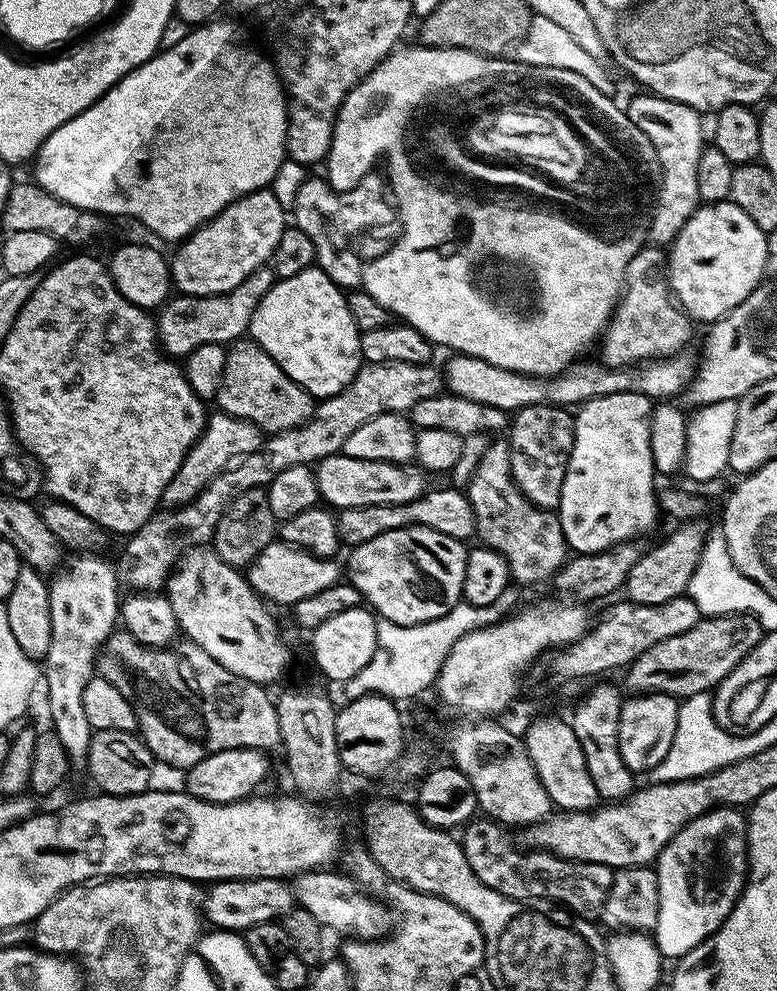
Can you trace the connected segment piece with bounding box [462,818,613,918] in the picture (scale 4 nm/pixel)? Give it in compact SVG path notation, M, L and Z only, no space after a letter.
M476 818L463 829L462 847L470 870L490 890L498 890L515 900L551 900L580 918L596 918L604 911L604 903L612 885L613 869L605 864L584 864L580 860L563 860L553 852L521 850L504 836L488 840L488 832L497 831L496 821Z

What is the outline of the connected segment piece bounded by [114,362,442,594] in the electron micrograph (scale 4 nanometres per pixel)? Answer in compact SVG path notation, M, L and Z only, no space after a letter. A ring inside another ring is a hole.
M410 362L361 363L354 378L341 392L321 399L315 405L312 417L299 428L269 435L258 450L247 452L224 469L183 508L153 515L138 531L131 533L124 544L120 561L115 561L116 579L128 590L140 594L156 594L167 585L179 559L193 546L208 546L216 533L222 514L246 490L267 489L282 470L303 464L315 466L327 456L337 455L343 449L346 438L358 430L370 418L387 412L407 413L422 398L434 398L442 392L442 372L432 364Z

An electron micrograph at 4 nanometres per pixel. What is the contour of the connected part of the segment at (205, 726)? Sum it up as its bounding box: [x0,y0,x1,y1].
[94,631,281,770]

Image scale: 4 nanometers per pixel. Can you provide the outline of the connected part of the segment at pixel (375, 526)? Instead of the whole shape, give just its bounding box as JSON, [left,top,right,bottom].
[335,486,476,546]

